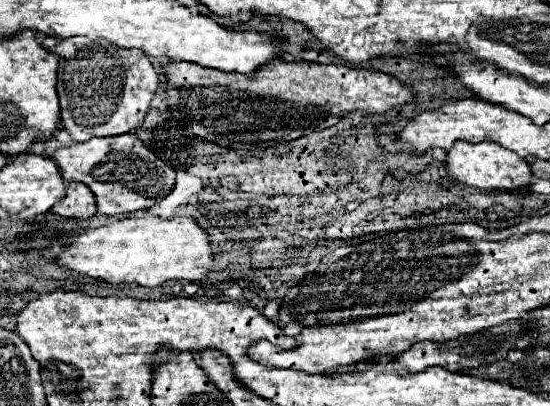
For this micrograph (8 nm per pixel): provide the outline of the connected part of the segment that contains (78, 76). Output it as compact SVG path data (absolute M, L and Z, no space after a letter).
M45 37L41 45L61 59L57 73L61 123L73 141L125 135L141 127L159 85L159 75L143 51L121 49L107 39L89 41L85 37Z

